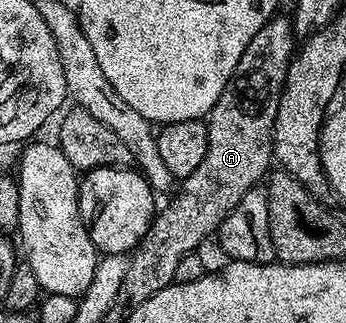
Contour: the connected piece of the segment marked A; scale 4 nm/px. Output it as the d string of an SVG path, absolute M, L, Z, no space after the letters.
M290 16L272 17L261 31L257 31L257 35L253 35L253 43L245 47L245 55L241 55L237 63L237 71L233 71L225 91L221 91L221 99L217 99L205 118L209 131L205 159L201 159L193 175L182 178L179 194L177 189L170 198L171 205L164 209L162 206L161 211L156 212L151 229L130 258L119 292L120 306L134 307L145 303L145 299L172 284L177 263L181 263L187 253L196 252L200 248L198 245L210 233L212 236L233 207L241 203L245 191L268 176L273 165L271 144L277 107L287 78L287 66L291 64L296 49L297 37Z

